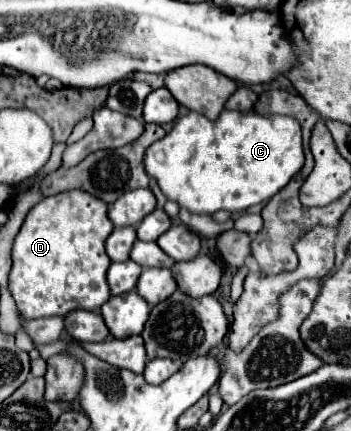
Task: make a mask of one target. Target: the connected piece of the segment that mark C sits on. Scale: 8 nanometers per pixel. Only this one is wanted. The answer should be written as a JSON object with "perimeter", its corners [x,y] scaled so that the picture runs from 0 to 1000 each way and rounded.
{"perimeter":[[[635,258],[630,267],[624,267],[624,276],[618,281],[595,281],[584,267],[567,267],[567,262],[533,262],[527,271],[510,271],[504,281],[499,281],[499,290],[493,290],[493,299],[464,318],[464,323],[453,323],[447,332],[436,332],[419,350],[413,350],[413,397],[430,406],[430,411],[442,411],[447,415],[447,425],[453,425],[453,434],[459,434],[459,443],[470,448],[470,457],[476,462],[493,462],[493,466],[504,466],[516,480],[527,480],[527,485],[538,485],[538,490],[556,490],[556,494],[613,494],[613,490],[630,490],[630,485],[647,485],[647,490],[658,490],[658,494],[670,494],[670,490],[698,490],[698,485],[709,485],[715,476],[732,476],[732,471],[755,471],[755,466],[766,466],[789,443],[801,443],[852,397],[858,397],[858,387],[863,387],[863,341],[858,341],[858,295],[852,295],[852,281],[846,276],[829,276],[829,271],[818,271],[818,267],[738,267],[732,258],[698,258],[698,262],[687,262],[687,258]]]}

